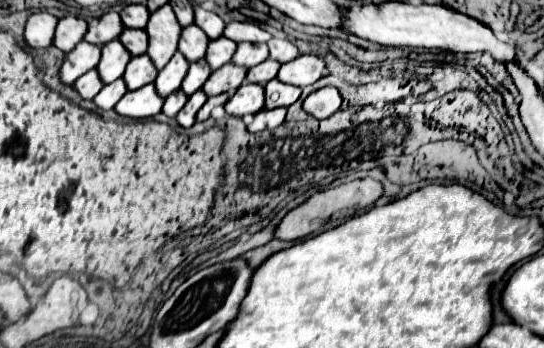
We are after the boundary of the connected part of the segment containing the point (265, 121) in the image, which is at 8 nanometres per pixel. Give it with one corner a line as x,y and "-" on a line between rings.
286,108
260,110
258,114
254,114
254,120
246,128
248,128
248,132
262,132
268,128
276,128
284,122
284,116
286,116

